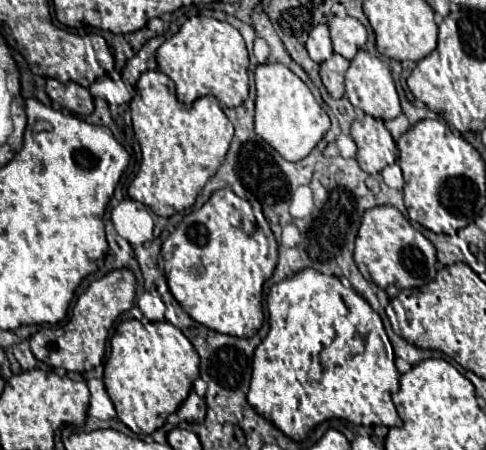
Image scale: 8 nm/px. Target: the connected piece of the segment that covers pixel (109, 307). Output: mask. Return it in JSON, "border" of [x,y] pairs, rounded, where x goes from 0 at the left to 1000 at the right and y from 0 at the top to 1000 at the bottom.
{"border":[[[243,598],[202,624],[189,624],[185,638],[160,660],[148,704],[132,722],[82,731],[62,749],[62,776],[70,793],[103,816],[132,816],[136,824],[160,829],[202,816],[214,798],[222,731],[247,704],[247,696],[276,682],[276,642],[280,624],[263,598]]]}

